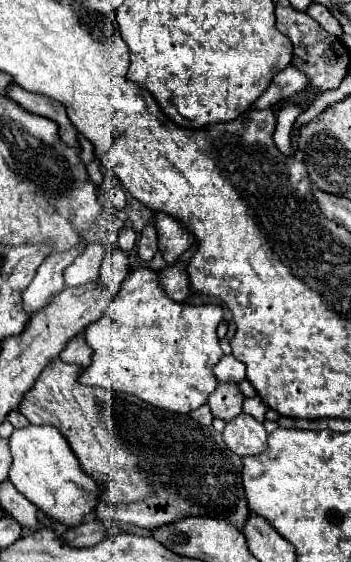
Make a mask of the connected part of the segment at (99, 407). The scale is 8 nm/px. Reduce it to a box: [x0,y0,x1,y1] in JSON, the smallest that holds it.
[19,357,249,529]

